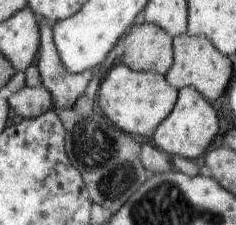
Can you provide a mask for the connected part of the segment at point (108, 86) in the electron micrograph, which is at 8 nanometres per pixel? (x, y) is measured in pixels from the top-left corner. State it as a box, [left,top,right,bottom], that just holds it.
[97,63,178,137]

